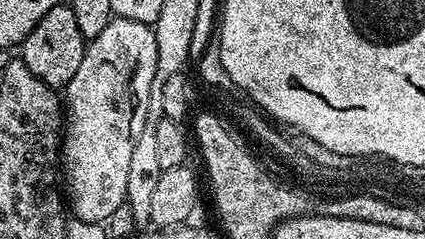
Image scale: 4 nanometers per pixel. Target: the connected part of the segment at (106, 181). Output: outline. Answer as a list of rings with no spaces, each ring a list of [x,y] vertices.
[[[115,16],[99,36],[88,39],[83,61],[65,87],[61,149],[63,184],[78,221],[101,223],[126,203],[128,162],[146,122],[156,59],[155,32],[148,22]]]

